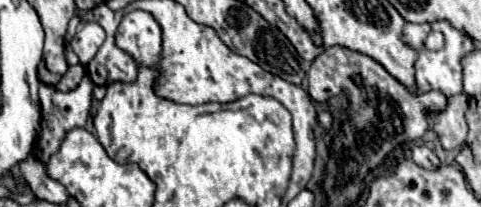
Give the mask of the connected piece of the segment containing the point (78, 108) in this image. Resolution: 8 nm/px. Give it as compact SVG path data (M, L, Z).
M87 75L81 79L81 83L73 91L67 91L67 93L61 93L61 91L53 89L51 85L45 85L45 83L39 87L39 97L41 97L41 133L39 133L37 147L41 151L41 161L43 163L47 163L49 157L59 151L61 141L65 139L65 135L71 129L83 127L87 123L89 109L91 109L91 99L93 99L93 87L95 85L91 83L91 79Z

